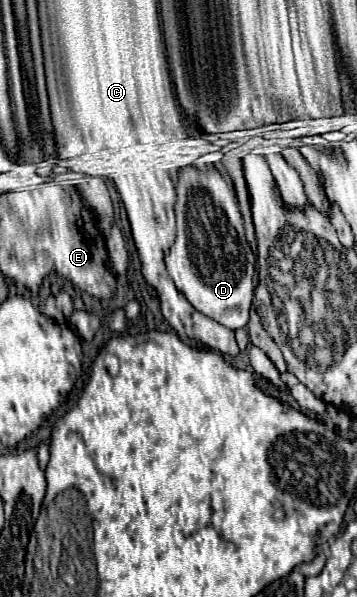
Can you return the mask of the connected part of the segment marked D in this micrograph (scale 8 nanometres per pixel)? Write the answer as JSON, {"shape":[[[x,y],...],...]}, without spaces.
{"shape":[[[184,167],[180,169],[176,191],[178,199],[174,209],[178,235],[166,255],[168,273],[174,279],[176,289],[184,293],[196,311],[232,331],[242,329],[248,323],[254,299],[256,255],[246,239],[234,185],[214,167],[208,171]]]}

